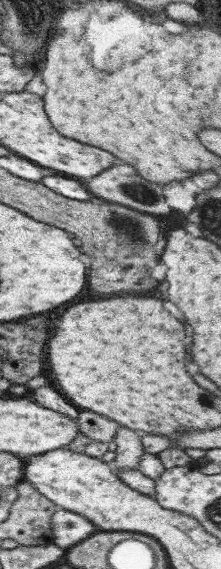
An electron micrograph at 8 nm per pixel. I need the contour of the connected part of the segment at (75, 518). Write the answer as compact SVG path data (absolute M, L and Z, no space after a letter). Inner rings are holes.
M59 508L52 516L51 529L54 537L52 543L66 549L90 537L96 531L96 526L79 513Z

